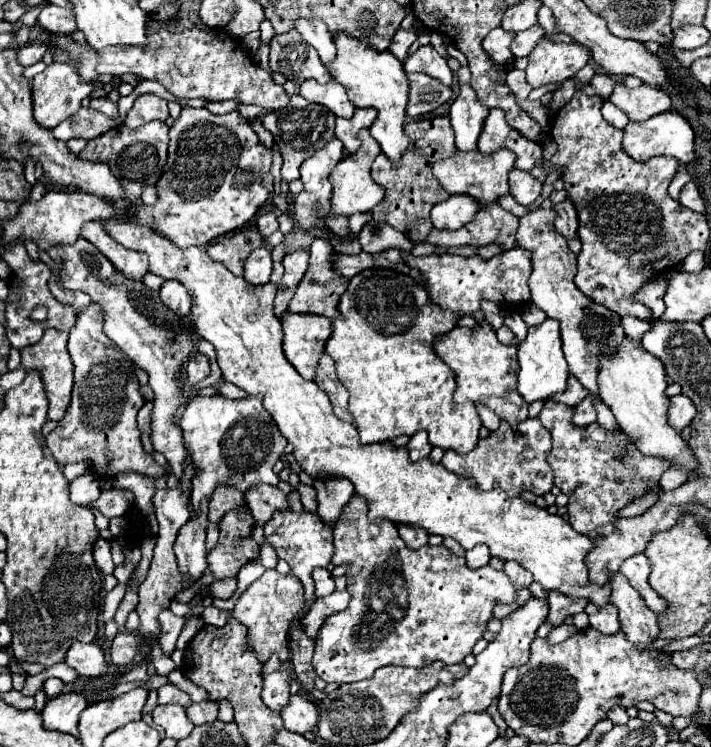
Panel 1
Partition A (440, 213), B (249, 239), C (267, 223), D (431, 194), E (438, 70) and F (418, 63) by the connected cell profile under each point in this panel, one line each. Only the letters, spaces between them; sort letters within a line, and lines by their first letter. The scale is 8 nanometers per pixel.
A
B
C
D
E F

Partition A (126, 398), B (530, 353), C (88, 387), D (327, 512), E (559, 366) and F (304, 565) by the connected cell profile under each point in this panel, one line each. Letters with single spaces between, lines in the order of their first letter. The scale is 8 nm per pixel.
A C
B E
D
F

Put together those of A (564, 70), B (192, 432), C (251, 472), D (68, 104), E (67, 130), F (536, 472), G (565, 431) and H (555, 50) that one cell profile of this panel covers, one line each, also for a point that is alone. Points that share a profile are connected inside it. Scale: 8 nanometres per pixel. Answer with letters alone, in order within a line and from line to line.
A H
B C
D
E
F
G

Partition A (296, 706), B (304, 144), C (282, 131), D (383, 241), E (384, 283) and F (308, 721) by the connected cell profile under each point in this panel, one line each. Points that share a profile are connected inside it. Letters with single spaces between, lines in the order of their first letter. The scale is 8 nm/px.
A F
B C
D
E

